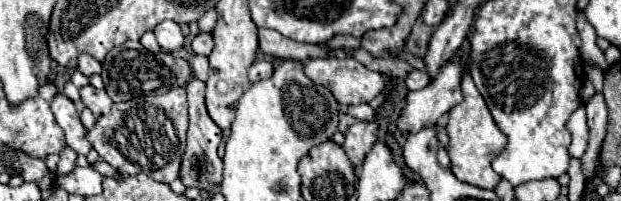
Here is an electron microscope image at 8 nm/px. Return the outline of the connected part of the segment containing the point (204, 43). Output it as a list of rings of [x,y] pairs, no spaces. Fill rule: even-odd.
[[[199,33],[193,43],[191,43],[191,49],[197,53],[197,55],[209,55],[213,51],[213,35],[211,33]]]

